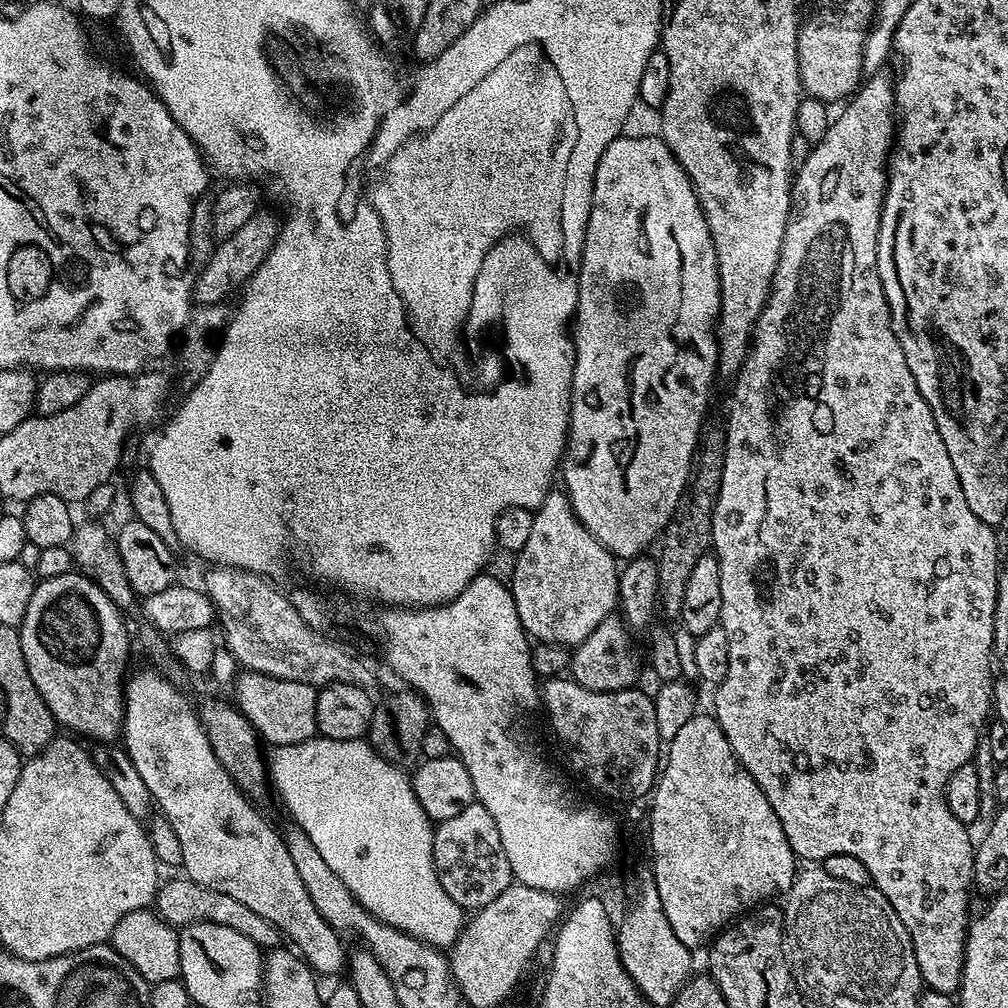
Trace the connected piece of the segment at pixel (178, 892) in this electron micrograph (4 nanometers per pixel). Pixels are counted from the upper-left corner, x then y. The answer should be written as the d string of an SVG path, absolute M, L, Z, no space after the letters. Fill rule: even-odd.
M187 878L179 879L165 879L156 893L155 911L167 924L183 926L210 922L218 926L230 926L230 930L238 930L238 934L250 938L250 942L254 942L262 950L281 947L282 937L279 930L266 922L262 914L254 914L254 910L248 909L243 902L230 898L230 894L218 894L218 890L210 890L210 886L198 886L198 882Z

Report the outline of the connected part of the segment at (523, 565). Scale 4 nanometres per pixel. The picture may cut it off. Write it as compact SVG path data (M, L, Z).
M553 490L531 513L532 521L528 524L528 533L524 536L524 545L516 556L516 565L512 568L510 587L514 606L518 610L520 625L533 641L542 644L575 646L581 644L606 617L617 611L620 595L618 582L620 568L617 557L612 555L586 526L574 514L568 493L563 490Z

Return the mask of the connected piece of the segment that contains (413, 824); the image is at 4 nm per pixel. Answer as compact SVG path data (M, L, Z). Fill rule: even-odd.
M364 738L316 743L282 746L270 756L270 784L276 787L285 810L292 815L291 823L308 835L326 866L342 878L371 916L408 936L424 940L431 948L451 949L465 926L466 912L442 890L442 882L438 882L432 861L434 821L418 802L409 773L383 760Z

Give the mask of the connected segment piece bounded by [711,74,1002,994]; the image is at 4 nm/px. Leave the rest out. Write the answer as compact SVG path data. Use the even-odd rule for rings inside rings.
M872 74L867 77L852 93L850 99L843 105L844 109L840 113L835 113L834 119L829 123L826 134L814 145L811 145L808 157L804 161L799 161L798 167L794 172L792 182L792 201L788 211L788 221L786 230L782 234L782 250L778 258L778 266L774 270L772 279L772 289L768 295L768 301L764 304L762 314L756 320L756 325L752 331L752 342L748 345L748 357L744 359L744 365L740 367L739 374L734 377L736 389L732 392L733 408L728 412L728 424L726 423L726 435L724 437L724 469L722 470L722 482L720 483L720 497L716 499L716 509L712 519L712 543L714 555L720 561L721 574L721 614L719 625L724 628L726 638L729 639L729 670L726 672L725 680L715 685L716 692L716 709L714 715L716 721L720 723L722 734L730 742L734 754L740 759L740 764L758 782L762 794L774 806L774 814L782 822L782 830L786 830L786 842L790 842L792 852L797 858L804 862L823 862L830 858L830 854L851 854L853 858L858 858L866 870L870 870L870 878L874 887L880 891L883 896L894 906L894 914L902 918L902 926L912 939L914 954L918 958L918 970L920 977L924 980L924 988L934 991L947 992L956 994L960 991L962 982L962 970L964 969L964 947L968 937L968 926L970 923L970 911L968 912L968 903L972 900L974 893L974 862L976 854L974 851L974 836L970 833L969 825L958 822L954 814L950 814L950 806L944 797L944 788L950 782L950 774L958 770L958 766L966 766L976 755L976 748L982 742L982 737L986 732L986 725L990 720L990 713L993 711L992 686L994 674L992 674L992 664L994 668L994 614L996 613L996 581L998 573L1002 567L1000 561L1000 548L996 545L996 536L993 525L982 522L982 518L977 518L966 506L966 498L962 494L962 482L958 482L958 474L954 474L954 462L950 462L950 454L946 454L946 442L938 434L938 426L934 422L934 414L922 398L918 386L914 382L914 374L910 374L910 366L906 366L906 354L902 354L902 346L892 329L892 315L888 312L888 303L886 294L882 290L882 282L878 274L878 226L880 225L880 215L884 205L884 191L888 188L888 158L894 147L896 133L898 131L898 109L896 107L896 90L894 87L893 77L885 74Z

